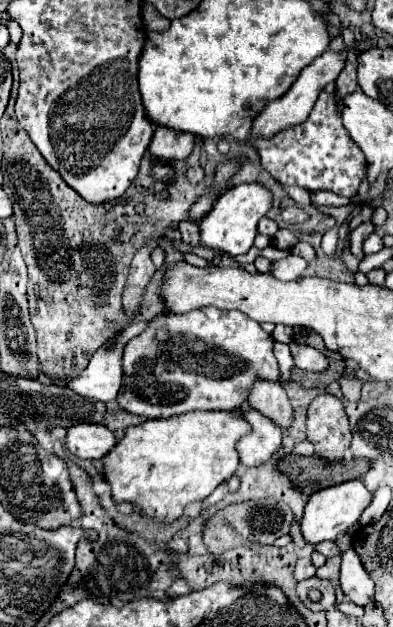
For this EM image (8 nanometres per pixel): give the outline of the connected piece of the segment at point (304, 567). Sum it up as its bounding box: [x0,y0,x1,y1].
[296,560,316,582]

